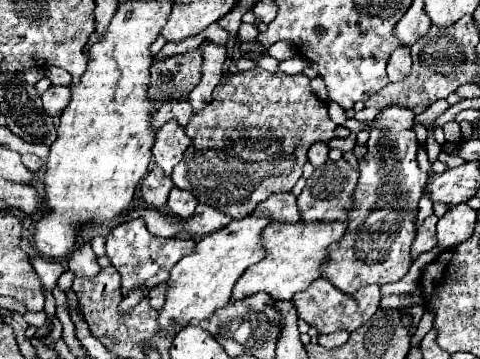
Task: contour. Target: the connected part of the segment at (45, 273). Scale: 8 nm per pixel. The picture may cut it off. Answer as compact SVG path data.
M21 236L20 246L31 258L31 264L45 289L51 292L56 286L57 280L64 272L62 265L38 256L31 242L23 236Z

